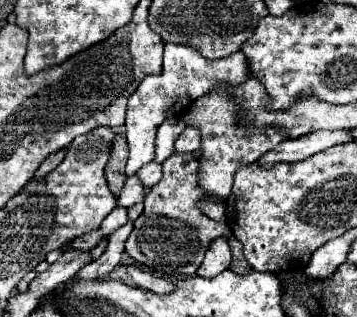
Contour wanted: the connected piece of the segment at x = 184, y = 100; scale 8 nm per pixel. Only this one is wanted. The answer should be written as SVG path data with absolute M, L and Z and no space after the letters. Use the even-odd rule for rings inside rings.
M166 43L163 52L162 73L146 76L136 91L129 97L126 113L126 139L130 155L126 163L126 175L134 175L142 165L154 161L156 131L166 117L182 115L194 99L206 95L218 83L244 83L250 79L248 61L242 51L228 55L226 59L206 59L192 47Z

